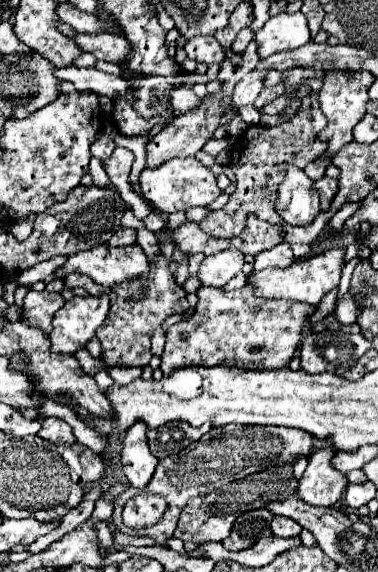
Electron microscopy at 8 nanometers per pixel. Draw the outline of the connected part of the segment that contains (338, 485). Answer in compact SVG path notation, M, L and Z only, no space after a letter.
M329 447L313 451L313 455L309 455L307 471L299 481L299 499L309 505L331 507L343 497L349 479L331 465L333 455L335 451Z

